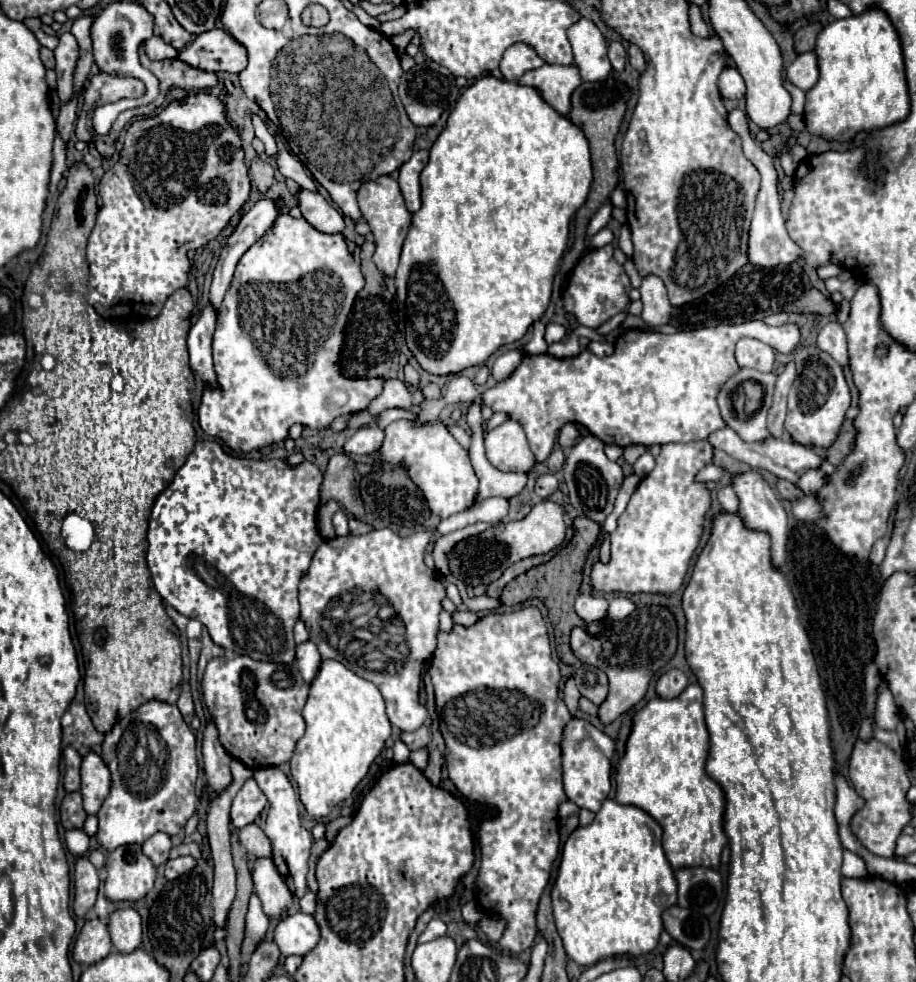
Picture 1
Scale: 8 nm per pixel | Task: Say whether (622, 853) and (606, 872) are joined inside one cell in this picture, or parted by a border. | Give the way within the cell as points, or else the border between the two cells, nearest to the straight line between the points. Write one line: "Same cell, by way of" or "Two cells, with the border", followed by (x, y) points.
Same cell, by way of (607, 873)

